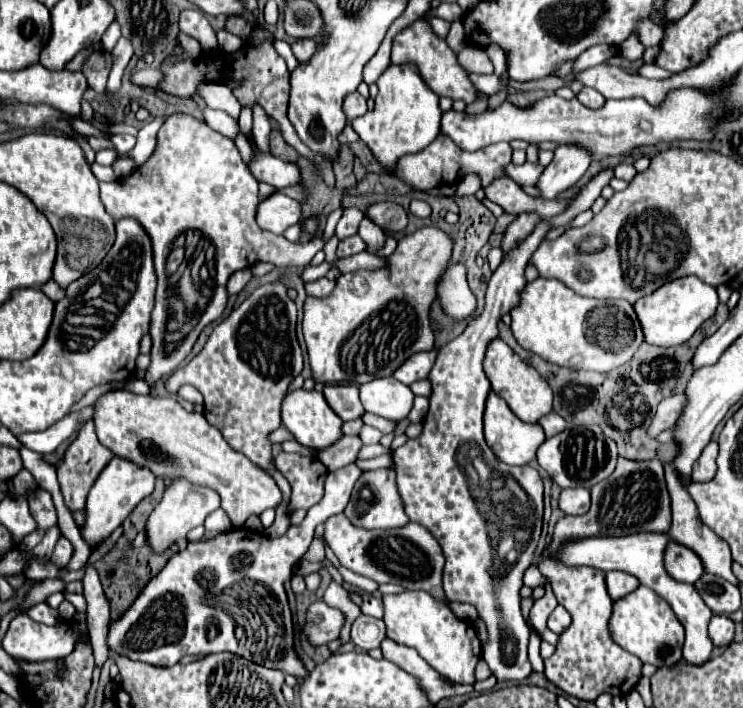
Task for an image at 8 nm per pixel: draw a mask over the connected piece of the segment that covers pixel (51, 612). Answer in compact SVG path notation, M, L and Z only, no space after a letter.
M46 602L39 603L27 611L27 615L38 623L55 625L60 620L56 609L52 609Z

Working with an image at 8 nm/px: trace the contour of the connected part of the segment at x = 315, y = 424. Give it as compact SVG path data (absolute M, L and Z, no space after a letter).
M296 389L290 391L284 401L282 401L282 425L296 437L296 441L300 441L302 445L314 447L314 449L326 449L330 447L334 441L338 441L342 437L342 419L328 407L324 395L316 389L306 391L306 389Z

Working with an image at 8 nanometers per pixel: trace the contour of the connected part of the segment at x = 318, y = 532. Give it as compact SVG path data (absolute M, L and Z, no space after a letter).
M319 524L315 530L314 538L313 541L308 548L308 551L304 555L304 559L309 561L309 562L322 562L325 558L325 548L324 544L322 543L324 541L324 525Z

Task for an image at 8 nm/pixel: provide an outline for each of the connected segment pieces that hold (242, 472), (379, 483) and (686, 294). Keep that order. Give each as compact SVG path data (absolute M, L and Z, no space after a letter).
M126 389L108 391L96 399L92 421L98 441L114 455L144 465L154 475L184 477L190 483L214 489L232 525L242 527L250 515L260 515L264 509L276 509L282 503L282 491L268 473L234 451L202 413L182 409L172 397L134 395Z
M394 467L362 473L354 485L354 491L352 491L352 497L344 509L344 515L350 519L350 523L354 523L354 527L366 527L366 529L404 527L408 523L408 517L402 509L402 499L400 499L398 489L396 489Z
M682 277L672 283L666 283L658 287L658 291L634 303L634 311L638 315L638 321L642 323L644 341L658 347L674 347L686 343L694 335L694 331L714 315L716 307L718 307L716 289L702 283L698 277Z

